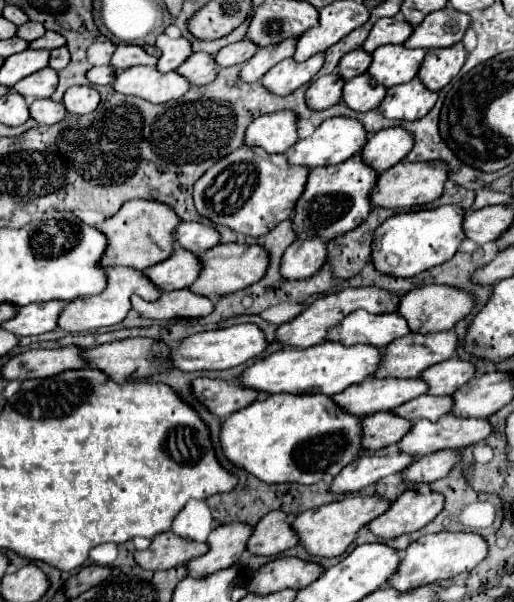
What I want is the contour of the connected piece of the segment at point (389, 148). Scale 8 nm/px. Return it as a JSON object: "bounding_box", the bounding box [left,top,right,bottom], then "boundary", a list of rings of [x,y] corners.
{"bounding_box":[362,126,412,174],"boundary":[[[392,126],[372,134],[362,150],[362,158],[378,174],[402,162],[412,150],[412,134],[400,126]]]}

